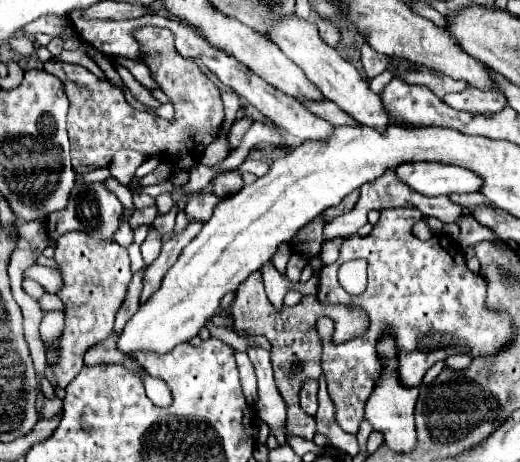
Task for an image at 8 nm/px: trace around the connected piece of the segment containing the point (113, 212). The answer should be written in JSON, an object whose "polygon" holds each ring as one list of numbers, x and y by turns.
{"polygon":[[93,182,93,184,75,184,69,196,69,204,67,208,53,212,47,220,47,232,51,238,51,244,71,232,71,230,83,230,87,234,91,234,95,240,113,240,113,234,121,222,121,214,123,214,123,204,119,202,119,198,115,194,111,194,101,182]]}

